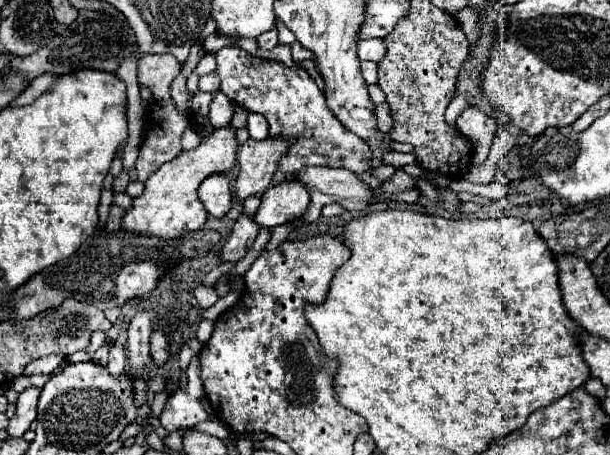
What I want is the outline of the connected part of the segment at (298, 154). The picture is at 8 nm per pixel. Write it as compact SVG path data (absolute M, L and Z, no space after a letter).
M228 45L216 51L216 75L220 77L220 89L234 103L246 107L252 113L260 113L270 123L270 135L290 135L300 137L288 149L288 155L280 161L280 171L294 175L304 167L336 167L354 173L364 173L372 169L372 151L364 139L346 129L326 105L324 93L318 89L316 81L302 67L286 67L284 63L272 59L260 59L248 55L238 45Z

